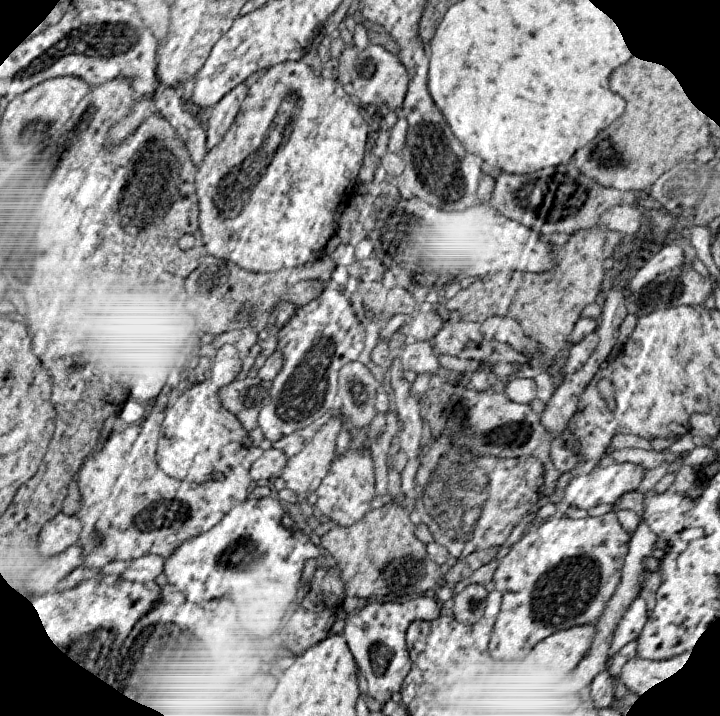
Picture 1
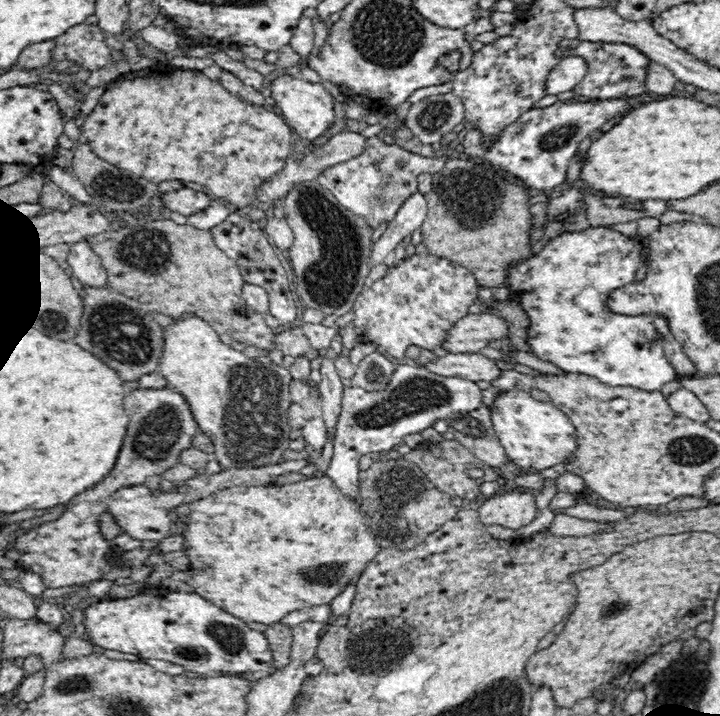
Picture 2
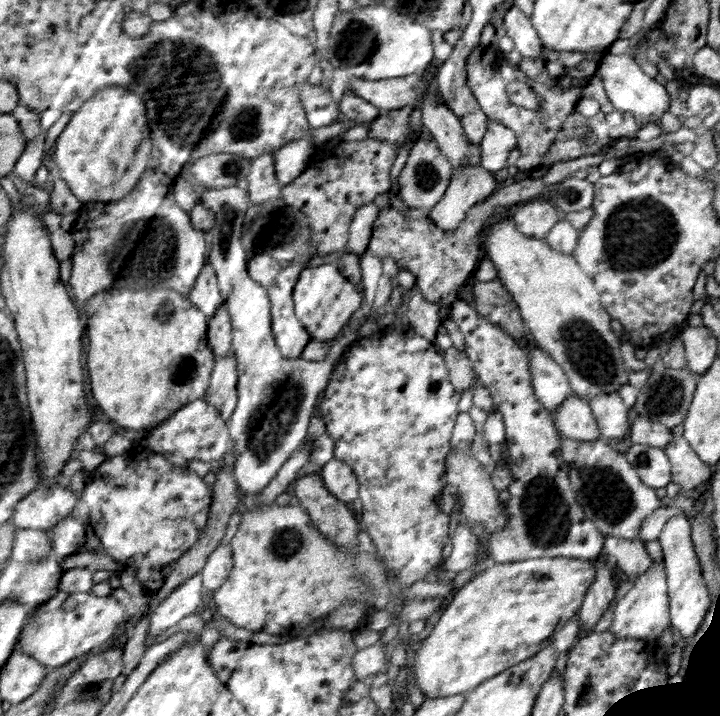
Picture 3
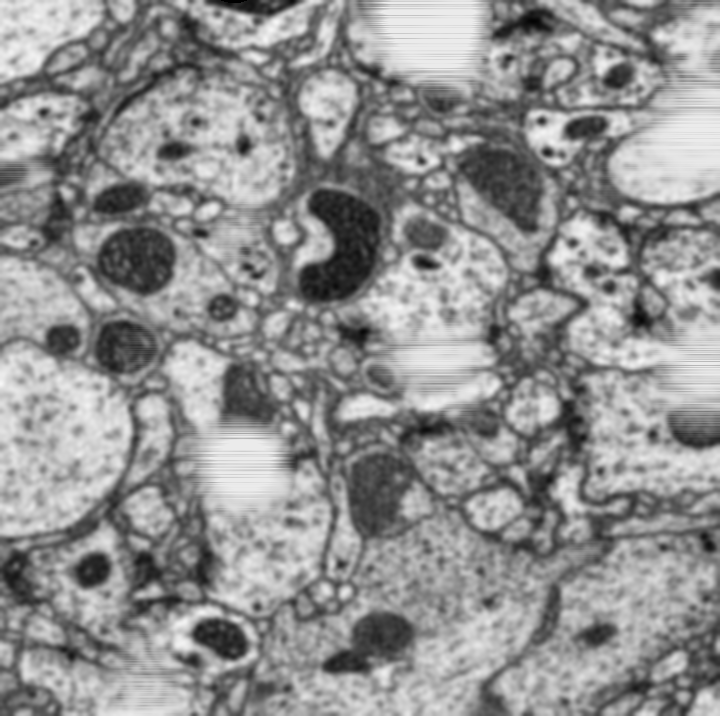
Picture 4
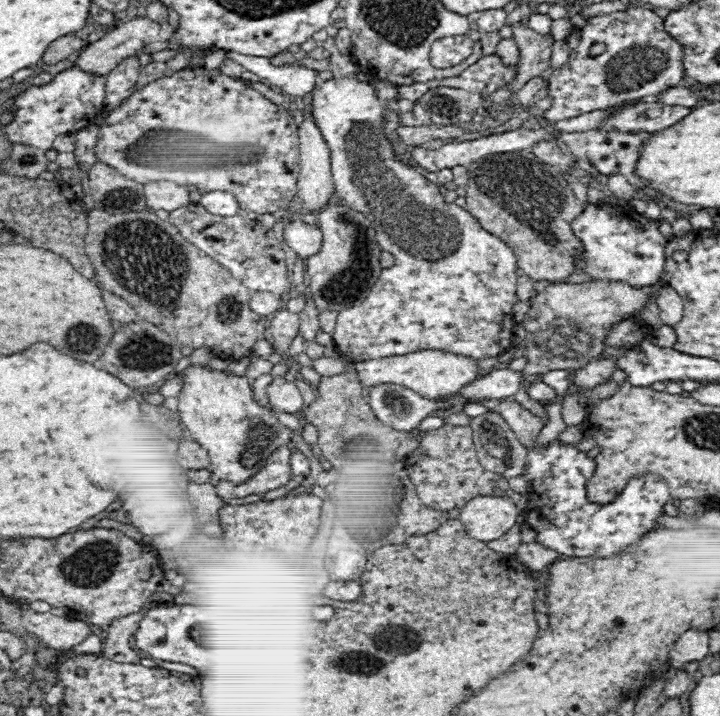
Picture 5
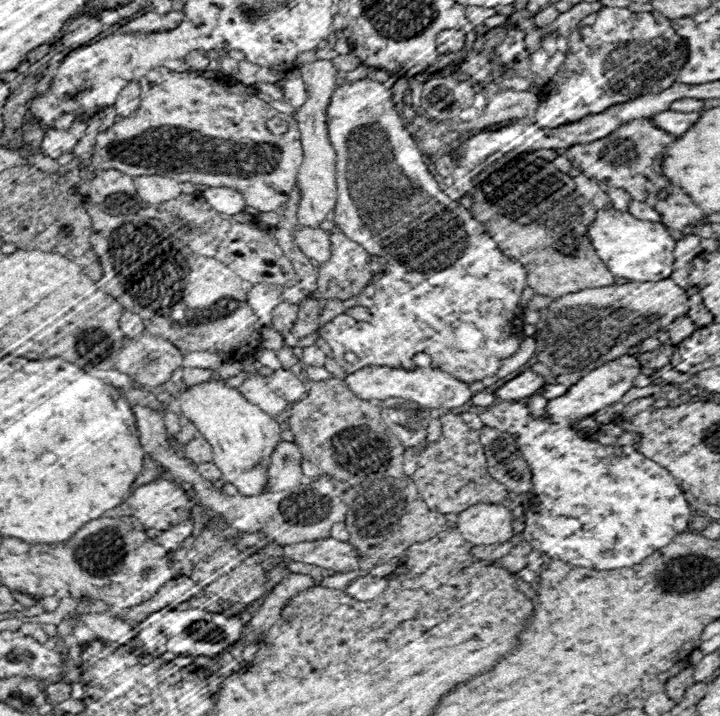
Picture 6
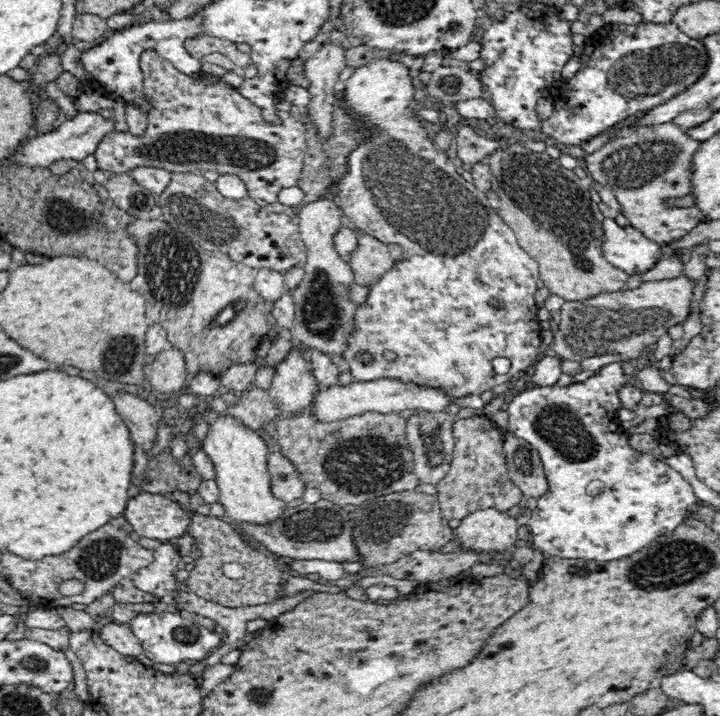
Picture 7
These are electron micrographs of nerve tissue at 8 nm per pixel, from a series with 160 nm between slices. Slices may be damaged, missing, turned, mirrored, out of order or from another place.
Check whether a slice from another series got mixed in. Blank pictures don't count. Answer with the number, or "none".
3

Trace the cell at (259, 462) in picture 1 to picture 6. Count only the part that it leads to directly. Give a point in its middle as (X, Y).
(433, 389)

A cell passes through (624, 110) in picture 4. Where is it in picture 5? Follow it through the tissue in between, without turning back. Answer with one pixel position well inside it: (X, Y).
(650, 117)

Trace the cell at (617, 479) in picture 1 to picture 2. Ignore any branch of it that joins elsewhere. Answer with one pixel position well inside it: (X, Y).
(311, 110)

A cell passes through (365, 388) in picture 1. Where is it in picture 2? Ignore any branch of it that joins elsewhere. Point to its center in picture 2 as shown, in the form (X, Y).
(374, 374)

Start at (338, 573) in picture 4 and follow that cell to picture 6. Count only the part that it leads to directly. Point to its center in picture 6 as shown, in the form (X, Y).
(336, 555)

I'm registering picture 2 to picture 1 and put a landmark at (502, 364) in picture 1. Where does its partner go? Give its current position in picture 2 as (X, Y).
(268, 261)

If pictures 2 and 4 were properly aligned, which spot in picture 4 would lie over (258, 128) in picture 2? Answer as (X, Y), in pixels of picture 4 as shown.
(262, 126)

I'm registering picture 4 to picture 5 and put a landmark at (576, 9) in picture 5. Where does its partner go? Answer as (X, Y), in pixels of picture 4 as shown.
(571, 10)

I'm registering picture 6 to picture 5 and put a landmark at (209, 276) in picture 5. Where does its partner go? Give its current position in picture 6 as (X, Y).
(206, 270)

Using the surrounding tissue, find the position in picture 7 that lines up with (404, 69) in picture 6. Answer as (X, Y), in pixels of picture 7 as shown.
(408, 62)

